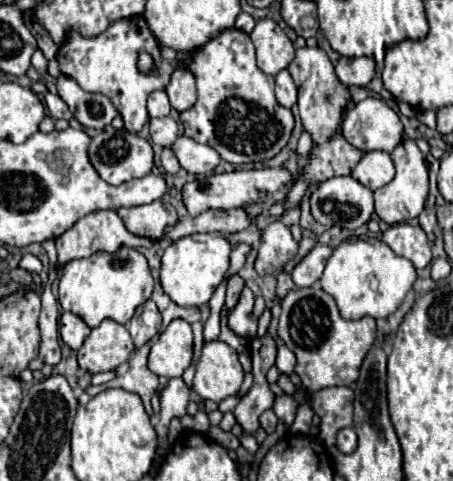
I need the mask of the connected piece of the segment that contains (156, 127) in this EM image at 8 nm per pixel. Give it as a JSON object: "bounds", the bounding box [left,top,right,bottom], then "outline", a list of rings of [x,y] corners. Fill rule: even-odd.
{"bounds":[150,116,180,146],"outline":[[[172,116],[150,120],[150,138],[152,138],[154,144],[172,146],[178,136],[180,136],[178,124],[176,124],[176,120]]]}

